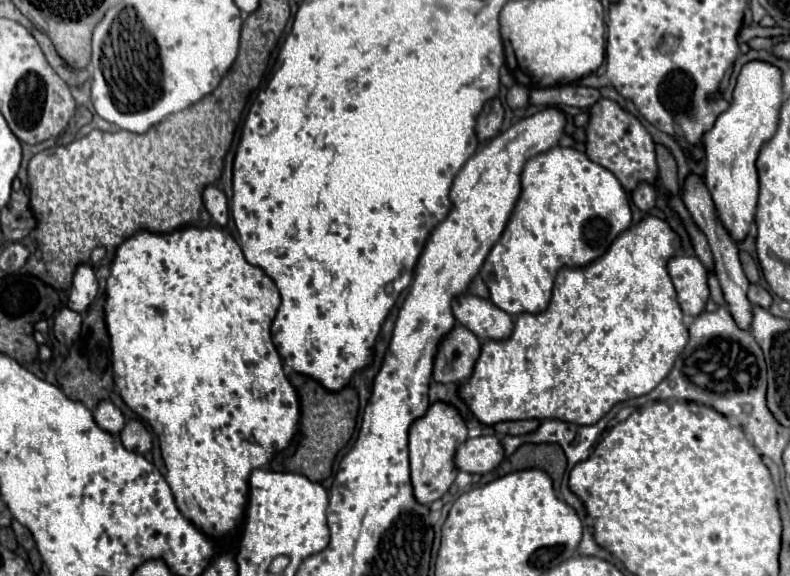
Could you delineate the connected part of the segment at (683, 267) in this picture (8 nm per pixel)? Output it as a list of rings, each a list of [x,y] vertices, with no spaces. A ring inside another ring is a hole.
[[[674,256],[668,264],[668,272],[678,292],[678,302],[684,314],[698,316],[704,312],[710,298],[708,272],[694,256]]]

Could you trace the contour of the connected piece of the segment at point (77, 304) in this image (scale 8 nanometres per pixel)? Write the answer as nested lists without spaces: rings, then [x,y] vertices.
[[[78,266],[76,274],[74,274],[74,282],[72,282],[72,290],[70,290],[70,310],[76,312],[86,312],[86,308],[90,306],[90,302],[96,298],[98,294],[98,280],[94,276],[92,266]]]

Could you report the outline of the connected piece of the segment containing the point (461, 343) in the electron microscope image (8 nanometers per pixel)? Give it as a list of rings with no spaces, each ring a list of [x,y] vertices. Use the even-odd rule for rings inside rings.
[[[456,326],[442,342],[434,360],[434,380],[464,382],[472,376],[474,364],[480,356],[478,338],[464,326]]]

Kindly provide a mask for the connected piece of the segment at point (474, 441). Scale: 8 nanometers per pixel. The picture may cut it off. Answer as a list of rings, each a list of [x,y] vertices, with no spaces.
[[[478,436],[468,438],[458,446],[456,468],[470,474],[486,474],[494,470],[504,458],[504,448],[498,436]]]

